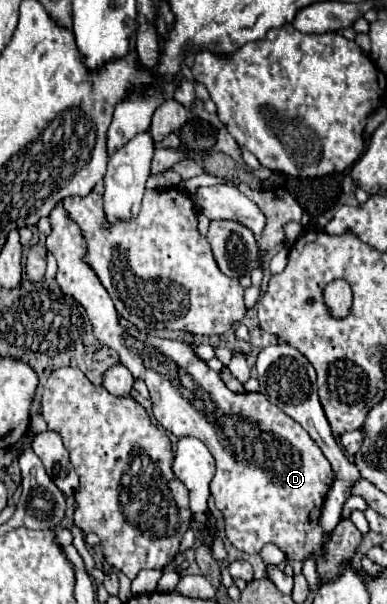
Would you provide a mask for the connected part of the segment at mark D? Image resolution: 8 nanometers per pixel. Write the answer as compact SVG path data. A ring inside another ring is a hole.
M59 204L51 216L49 222L53 226L53 232L47 236L47 250L57 258L57 284L65 294L71 294L85 310L87 316L93 324L95 336L109 348L113 348L119 354L121 364L133 374L133 378L141 378L151 394L151 404L153 404L153 416L157 422L169 430L177 438L193 436L199 438L213 454L217 472L211 480L211 496L215 500L217 510L223 512L225 516L225 534L229 542L247 552L261 552L261 548L269 542L277 544L289 560L305 560L311 552L319 552L319 562L317 562L317 572L325 580L335 578L343 570L343 562L349 560L361 540L361 532L355 528L351 520L341 520L331 534L331 538L325 542L325 548L321 550L323 544L323 532L319 528L319 516L321 516L321 506L323 500L331 488L333 480L333 470L327 458L323 456L321 448L311 440L311 436L285 412L281 412L275 404L271 404L263 394L233 394L221 376L213 372L205 360L197 358L193 344L187 342L177 342L177 340L161 340L155 336L145 336L137 328L123 328L119 326L119 314L107 294L107 290L101 286L99 278L95 272L81 260L85 254L85 240L81 236L81 230L75 222L67 218L67 212Z

